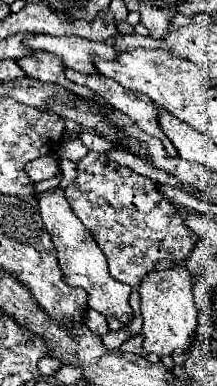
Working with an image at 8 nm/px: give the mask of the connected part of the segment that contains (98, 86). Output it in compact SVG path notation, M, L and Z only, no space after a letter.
M64 70L64 74L72 82L88 86L94 94L102 96L112 108L124 112L140 130L144 130L146 134L162 140L168 154L178 156L174 144L166 138L166 134L158 126L156 104L150 98L146 98L144 94L138 94L138 92L130 92L124 86L120 86L118 82L114 82L114 80L110 80L102 74L82 74L82 72L76 72L76 70Z

